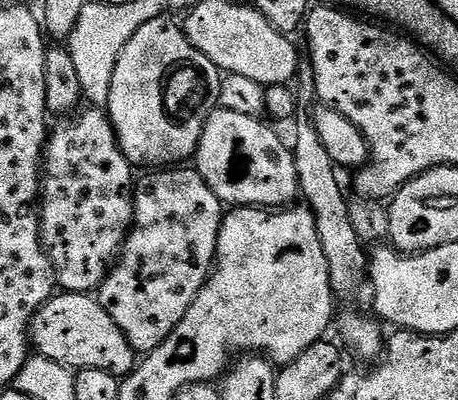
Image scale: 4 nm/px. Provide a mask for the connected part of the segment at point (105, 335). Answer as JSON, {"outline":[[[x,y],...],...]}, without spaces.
{"outline":[[[58,292],[35,315],[29,335],[32,348],[40,356],[74,371],[98,369],[124,379],[139,361],[139,354],[127,343],[127,335],[115,327],[115,319],[103,311],[96,296],[87,293]]]}

